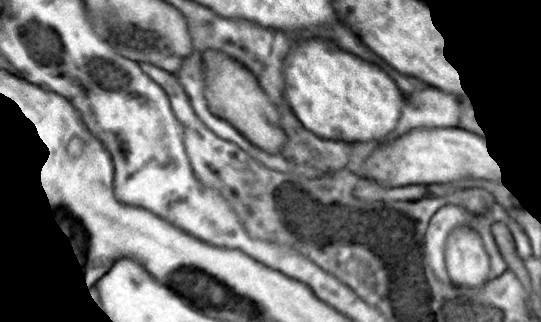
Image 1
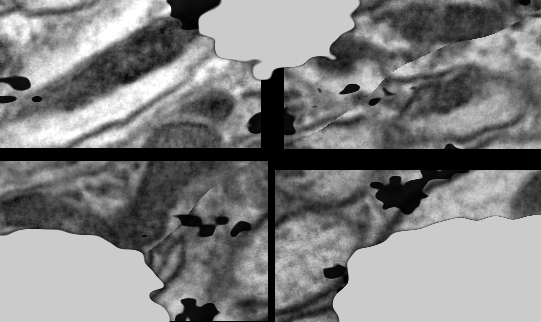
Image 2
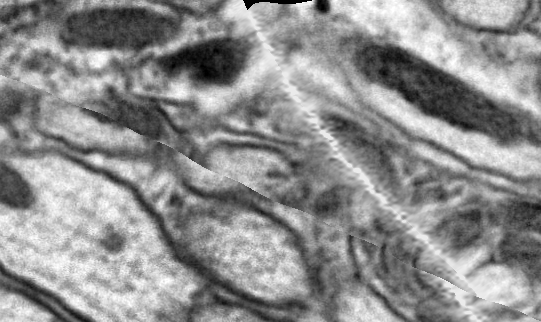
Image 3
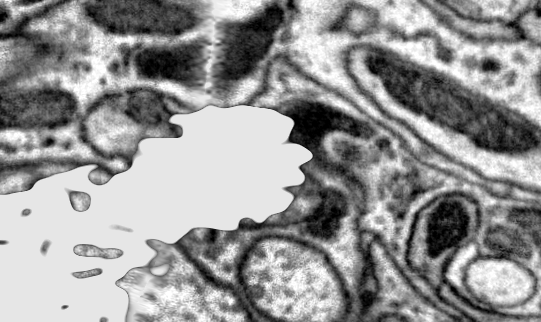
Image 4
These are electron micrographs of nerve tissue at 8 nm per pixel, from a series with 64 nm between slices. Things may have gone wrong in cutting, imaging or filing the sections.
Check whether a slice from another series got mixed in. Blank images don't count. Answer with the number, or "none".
none

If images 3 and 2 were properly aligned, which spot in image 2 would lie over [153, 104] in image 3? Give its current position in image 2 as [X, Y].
[426, 82]

